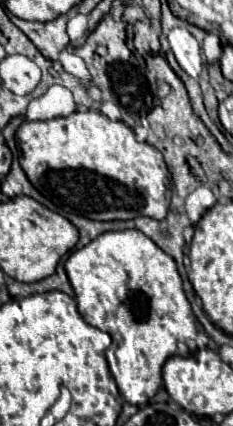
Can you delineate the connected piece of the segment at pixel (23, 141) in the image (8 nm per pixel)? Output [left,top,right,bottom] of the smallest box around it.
[16,111,172,221]

